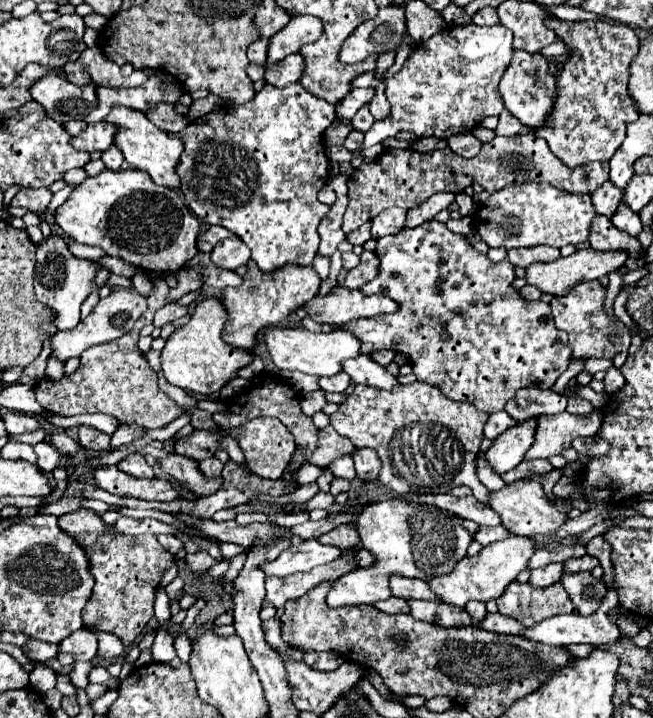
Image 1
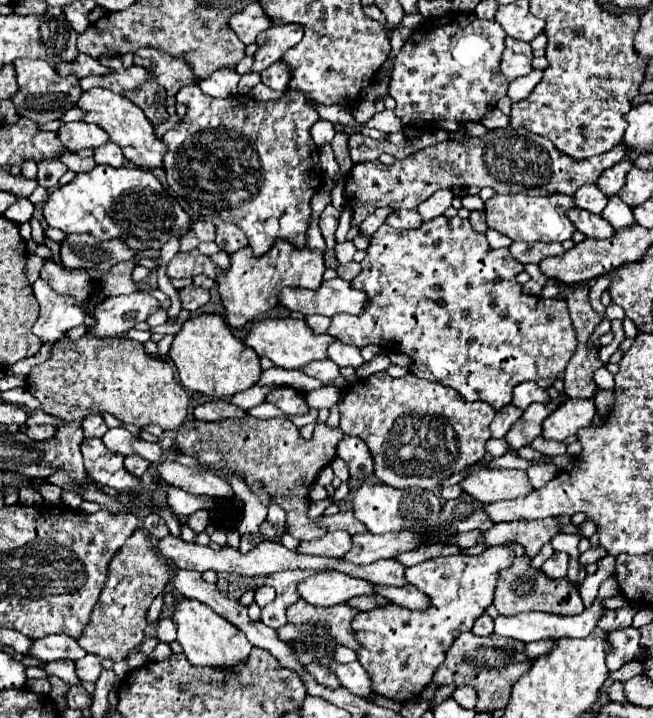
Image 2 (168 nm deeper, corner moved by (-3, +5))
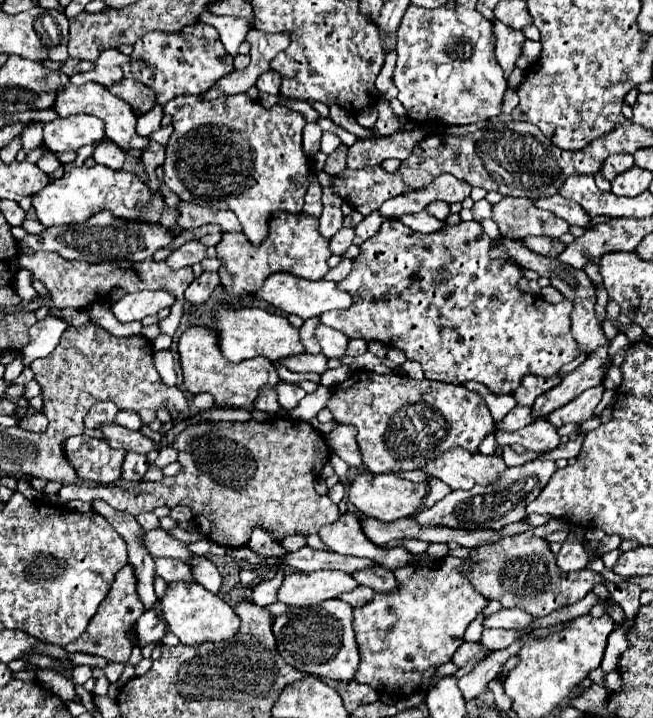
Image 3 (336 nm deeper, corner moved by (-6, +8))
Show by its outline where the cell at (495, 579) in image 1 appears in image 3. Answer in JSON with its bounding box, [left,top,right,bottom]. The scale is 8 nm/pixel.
[353,557,487,697]

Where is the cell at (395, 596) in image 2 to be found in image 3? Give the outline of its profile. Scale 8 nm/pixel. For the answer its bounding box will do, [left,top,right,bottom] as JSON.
[351,565,395,591]

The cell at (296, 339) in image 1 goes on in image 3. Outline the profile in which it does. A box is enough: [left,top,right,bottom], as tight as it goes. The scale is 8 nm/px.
[215,305,303,363]

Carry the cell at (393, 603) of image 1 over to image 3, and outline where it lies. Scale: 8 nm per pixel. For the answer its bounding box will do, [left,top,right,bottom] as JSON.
[339,585,375,607]

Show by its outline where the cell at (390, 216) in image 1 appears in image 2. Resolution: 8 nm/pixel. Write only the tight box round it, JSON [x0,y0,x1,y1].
[386,210,422,230]

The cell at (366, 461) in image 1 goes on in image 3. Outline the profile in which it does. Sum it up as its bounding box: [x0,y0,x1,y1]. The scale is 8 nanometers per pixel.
[325,423,363,469]

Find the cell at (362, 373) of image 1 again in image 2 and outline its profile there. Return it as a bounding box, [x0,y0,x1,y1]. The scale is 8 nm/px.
[328,340,364,368]

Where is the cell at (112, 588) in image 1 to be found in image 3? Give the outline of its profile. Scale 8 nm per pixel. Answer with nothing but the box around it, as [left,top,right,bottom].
[65,565,143,663]

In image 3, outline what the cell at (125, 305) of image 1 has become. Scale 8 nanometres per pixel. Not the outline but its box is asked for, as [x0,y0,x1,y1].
[111,291,175,323]

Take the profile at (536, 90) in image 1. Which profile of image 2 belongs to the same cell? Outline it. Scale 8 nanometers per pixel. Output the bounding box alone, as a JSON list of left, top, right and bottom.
[500,38,532,82]

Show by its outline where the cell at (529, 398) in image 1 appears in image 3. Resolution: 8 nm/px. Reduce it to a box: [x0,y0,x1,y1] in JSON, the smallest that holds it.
[515,375,561,407]

